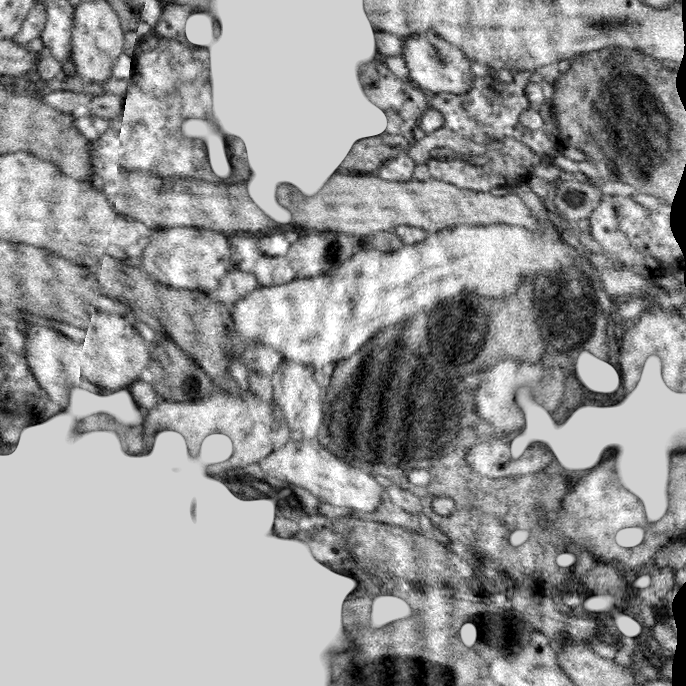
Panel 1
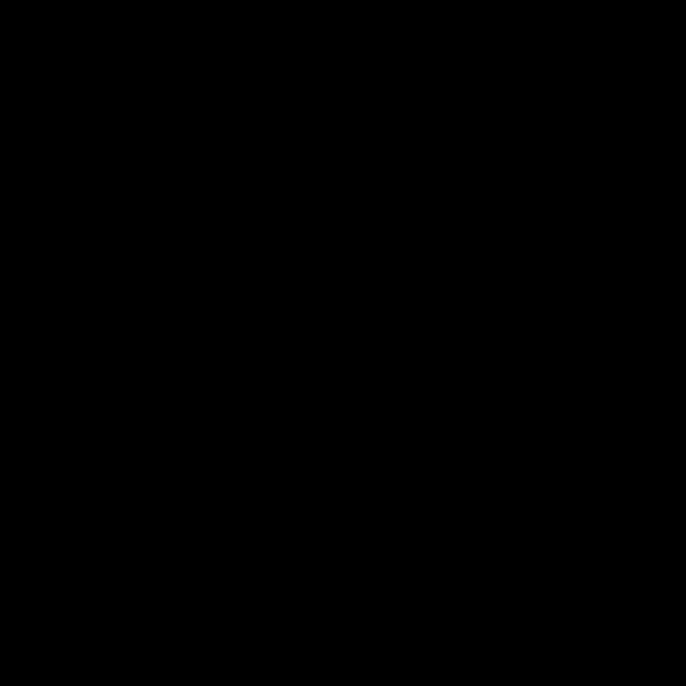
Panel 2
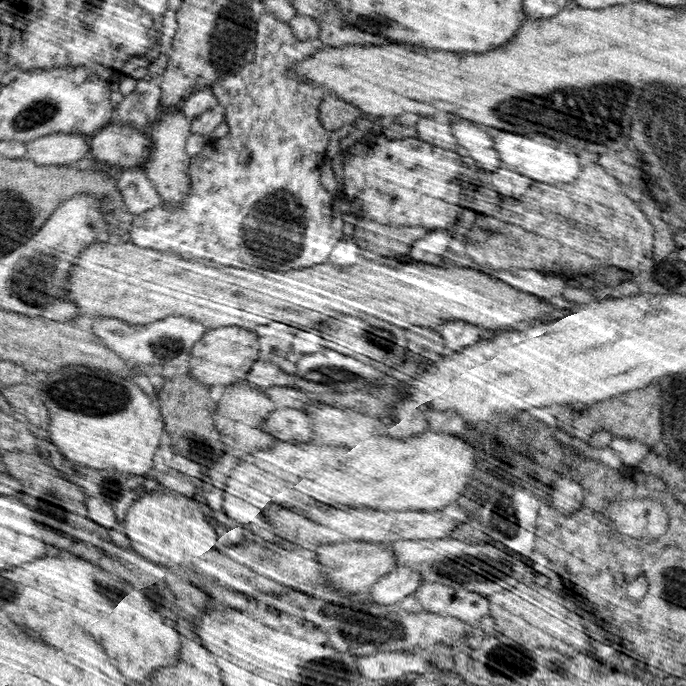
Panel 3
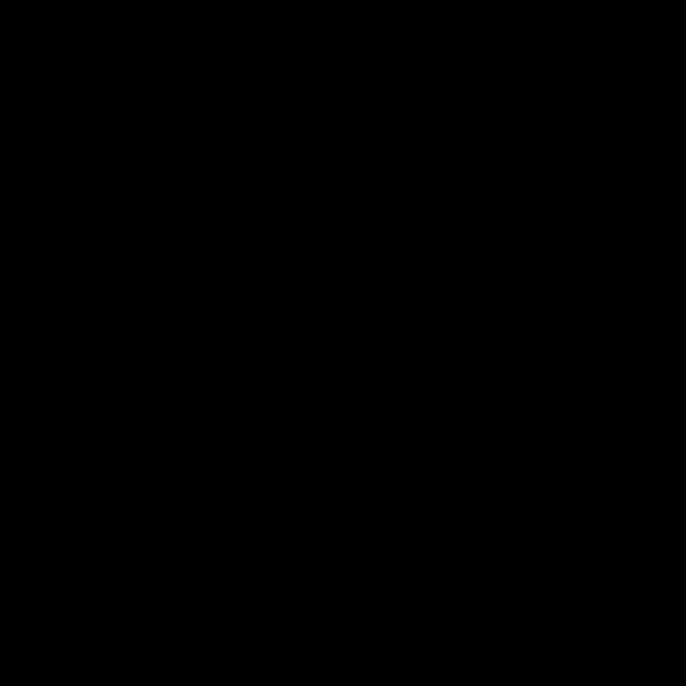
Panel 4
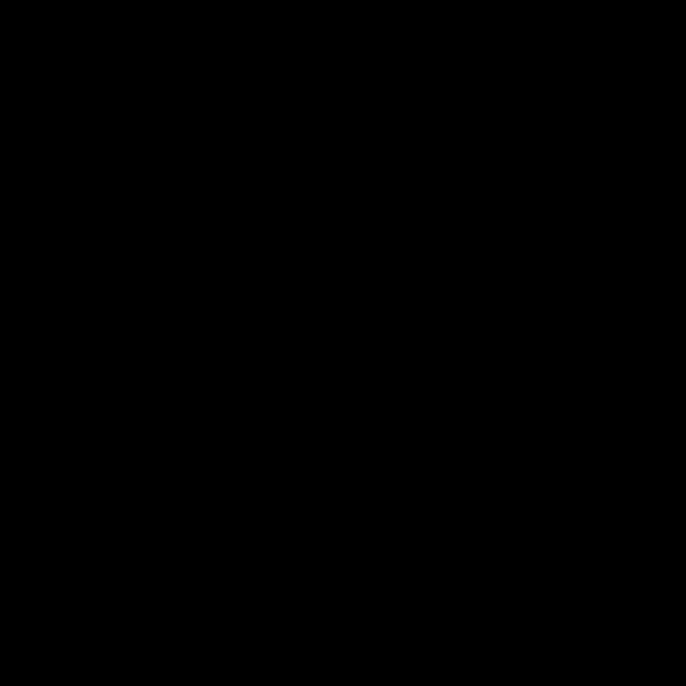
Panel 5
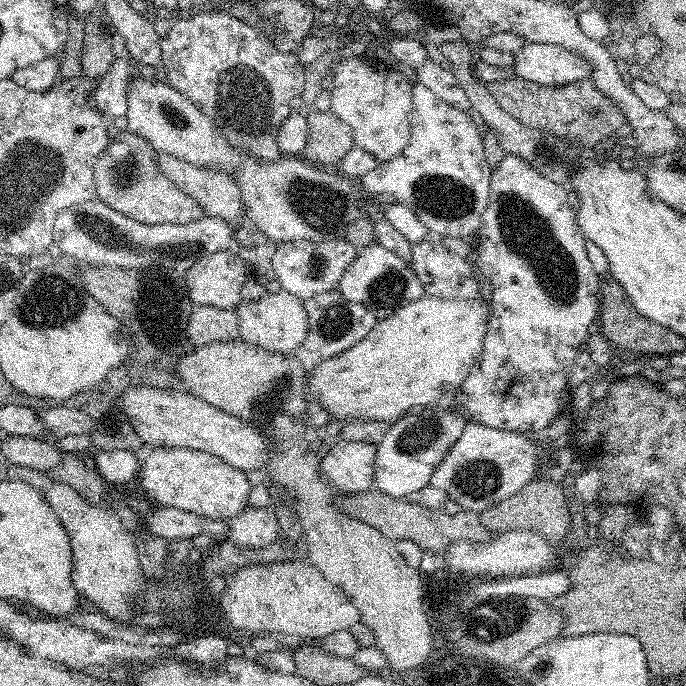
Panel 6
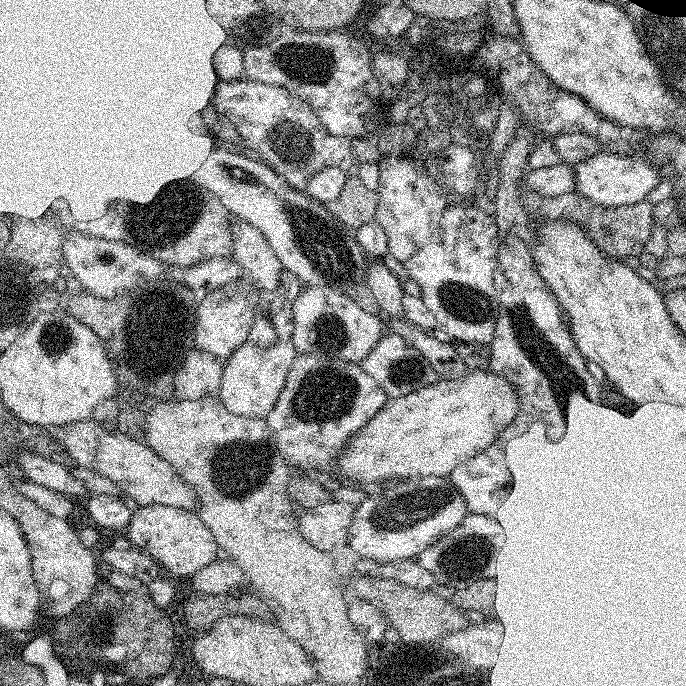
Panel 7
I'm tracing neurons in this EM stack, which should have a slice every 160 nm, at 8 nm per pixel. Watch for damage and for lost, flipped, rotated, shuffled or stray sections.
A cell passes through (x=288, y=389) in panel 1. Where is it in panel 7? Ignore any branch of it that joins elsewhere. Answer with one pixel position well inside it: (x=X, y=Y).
(x=248, y=382)

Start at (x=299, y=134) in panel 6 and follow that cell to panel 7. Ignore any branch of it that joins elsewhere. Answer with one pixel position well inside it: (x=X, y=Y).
(x=326, y=185)

